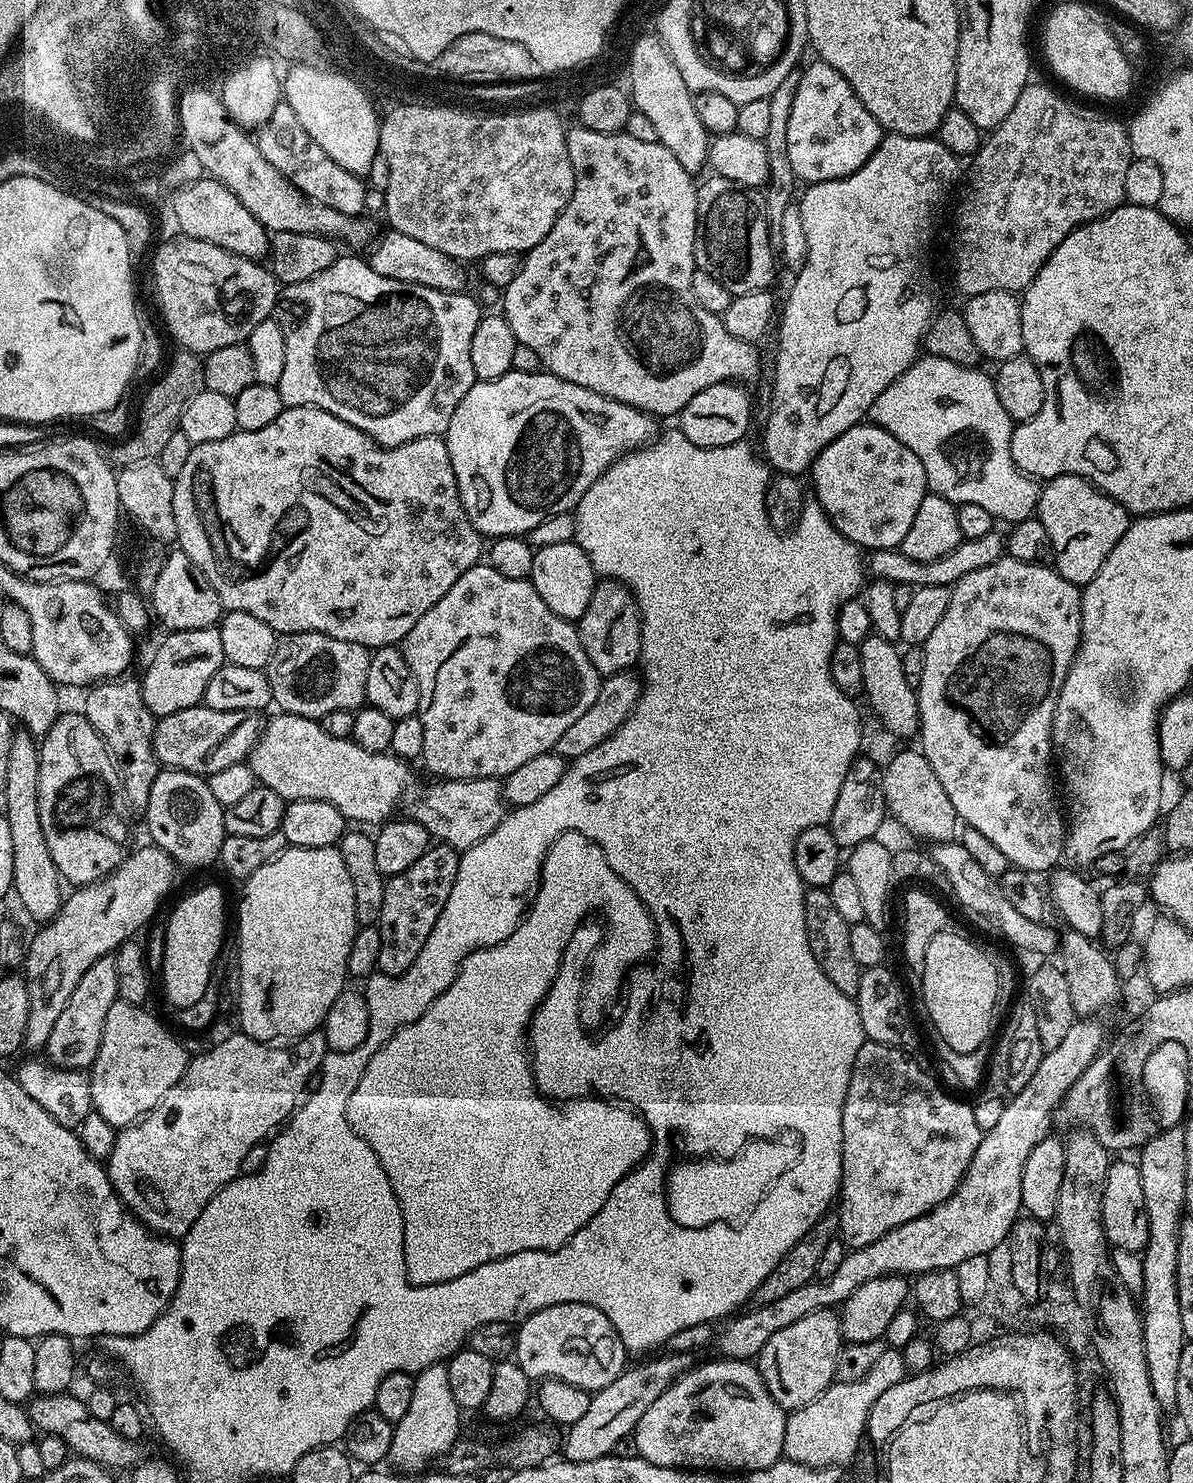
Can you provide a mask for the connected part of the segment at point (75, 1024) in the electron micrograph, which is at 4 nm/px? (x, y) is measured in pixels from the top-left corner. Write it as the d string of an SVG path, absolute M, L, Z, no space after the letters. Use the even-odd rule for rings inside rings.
M103 956L82 974L78 986L74 986L74 994L70 994L70 1002L66 1002L66 1010L58 1017L58 1023L48 1039L46 1059L57 1068L91 1069L94 1058L98 1054L98 1046L102 1042L102 1030L106 1022L106 1014L110 1006L114 1006L120 994L120 972L116 969L116 956Z

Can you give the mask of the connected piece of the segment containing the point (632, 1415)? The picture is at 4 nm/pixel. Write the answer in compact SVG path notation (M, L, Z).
M669 1351L668 1356L660 1356L657 1360L648 1360L637 1368L625 1367L624 1372L610 1386L591 1393L592 1401L586 1414L578 1418L578 1422L567 1425L565 1436L562 1436L562 1456L570 1462L594 1462L594 1458L613 1455L624 1439L635 1433L640 1416L666 1394L666 1390L674 1381L685 1376L694 1366L694 1356L690 1352Z

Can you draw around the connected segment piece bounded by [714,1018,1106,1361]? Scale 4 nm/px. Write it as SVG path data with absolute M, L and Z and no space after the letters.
M1096 1018L1077 1019L1070 1026L1066 1038L1062 1038L1062 1043L1053 1052L1045 1052L1030 1082L1026 1082L1026 1086L1022 1086L1022 1090L1011 1097L1012 1101L1009 1099L1005 1103L997 1125L981 1135L978 1150L974 1150L974 1158L970 1158L964 1179L951 1198L931 1208L924 1216L914 1218L914 1222L906 1222L890 1230L890 1234L878 1238L878 1242L851 1249L842 1262L838 1262L838 1270L834 1270L830 1278L815 1279L811 1284L798 1286L798 1290L777 1298L775 1302L752 1306L733 1315L715 1337L714 1348L720 1351L717 1353L729 1360L751 1361L760 1355L762 1346L766 1346L766 1342L770 1342L778 1330L798 1322L798 1318L806 1318L806 1314L843 1305L844 1300L850 1298L850 1294L854 1294L862 1282L870 1282L870 1278L915 1278L924 1272L943 1268L954 1270L966 1258L987 1256L994 1246L1007 1241L1021 1215L1020 1203L1024 1200L1026 1188L1022 1170L1026 1166L1026 1158L1030 1158L1030 1150L1034 1150L1034 1146L1038 1146L1038 1142L1049 1135L1052 1111L1055 1108L1057 1111L1063 1105L1065 1094L1071 1090L1074 1082L1078 1082L1078 1078L1082 1078L1086 1066L1090 1066L1090 1062L1094 1062L1094 1058L1105 1047L1104 1028L1098 1021Z

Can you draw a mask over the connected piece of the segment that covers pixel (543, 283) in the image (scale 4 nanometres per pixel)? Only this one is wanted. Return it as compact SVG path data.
M583 126L569 127L566 146L574 166L574 194L570 194L570 202L562 210L558 222L550 226L550 234L538 242L521 259L518 274L502 290L504 308L502 315L514 330L517 345L534 350L538 354L541 365L552 375L566 382L574 382L586 390L594 390L611 400L622 402L631 408L647 412L653 418L660 416L675 417L694 398L694 394L702 394L706 386L714 386L725 382L748 382L760 372L760 356L756 353L757 345L750 341L736 338L726 330L723 319L717 313L698 306L698 298L694 298L692 279L698 271L694 258L694 238L696 237L696 189L698 187L693 173L682 170L678 158L666 150L659 142L641 142L638 138L630 138L623 132L599 132Z

